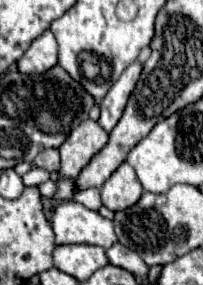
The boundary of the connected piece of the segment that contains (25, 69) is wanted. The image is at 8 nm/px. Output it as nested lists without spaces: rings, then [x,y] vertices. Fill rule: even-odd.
[[[50,30],[38,36],[26,54],[18,60],[18,70],[22,74],[40,74],[58,62],[58,44]]]

